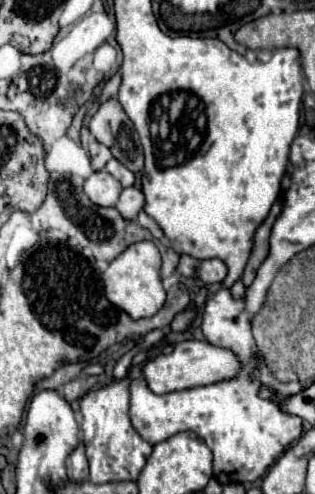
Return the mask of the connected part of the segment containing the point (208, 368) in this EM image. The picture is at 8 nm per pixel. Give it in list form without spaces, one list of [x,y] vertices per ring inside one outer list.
[[[197,339],[181,341],[175,345],[175,349],[169,355],[161,353],[143,365],[143,377],[149,385],[149,389],[159,395],[217,383],[217,381],[233,377],[237,371],[239,371],[239,361],[229,349],[221,349],[207,341],[197,341]]]

